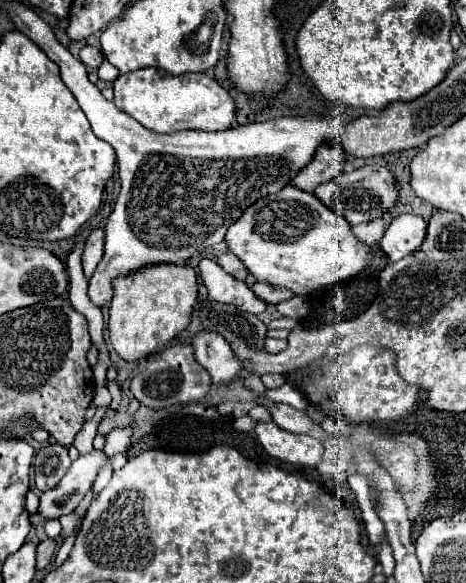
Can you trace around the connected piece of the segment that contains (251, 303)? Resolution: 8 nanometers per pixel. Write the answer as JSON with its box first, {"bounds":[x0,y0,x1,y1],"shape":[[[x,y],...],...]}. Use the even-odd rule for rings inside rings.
{"bounds":[200,260,266,314],"shape":[[[200,260],[200,278],[204,278],[204,286],[208,288],[208,296],[222,304],[232,304],[244,312],[262,314],[266,310],[266,302],[262,302],[242,280],[236,280],[214,260]]]}

